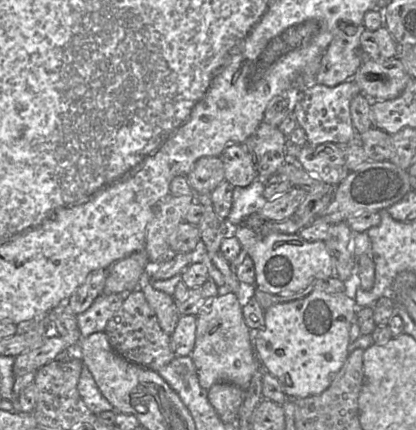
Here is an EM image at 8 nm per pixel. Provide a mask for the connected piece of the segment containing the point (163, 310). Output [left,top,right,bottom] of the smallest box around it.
[137,264,181,335]

